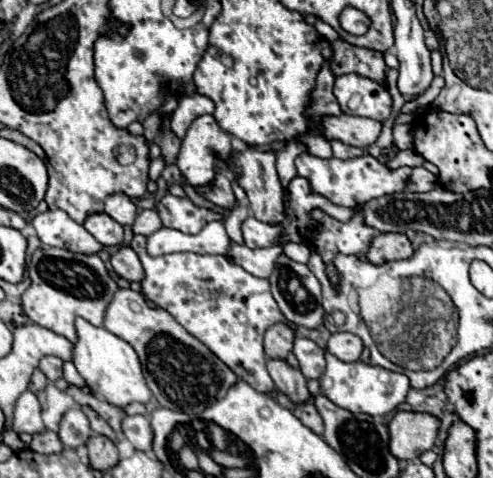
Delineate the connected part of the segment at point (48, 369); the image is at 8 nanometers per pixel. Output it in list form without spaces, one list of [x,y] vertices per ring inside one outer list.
[[[43,357],[39,363],[39,369],[47,375],[49,381],[57,381],[61,377],[61,365],[63,361],[59,357]]]

